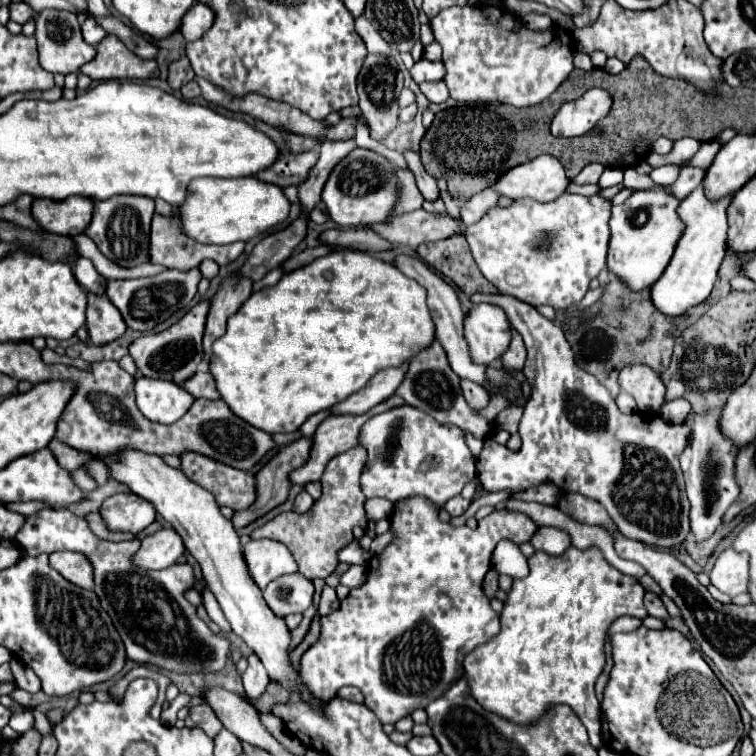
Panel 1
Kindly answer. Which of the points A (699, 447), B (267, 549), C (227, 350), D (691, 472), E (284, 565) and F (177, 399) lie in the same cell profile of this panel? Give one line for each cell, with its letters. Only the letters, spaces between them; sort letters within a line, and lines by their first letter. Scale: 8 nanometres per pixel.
A D
B E
C
F

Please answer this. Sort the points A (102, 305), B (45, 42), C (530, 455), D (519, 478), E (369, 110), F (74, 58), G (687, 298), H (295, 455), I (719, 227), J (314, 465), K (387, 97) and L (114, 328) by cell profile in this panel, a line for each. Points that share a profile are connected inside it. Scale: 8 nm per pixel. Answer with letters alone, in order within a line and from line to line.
A L
B F
C D
E K
G I
H
J

